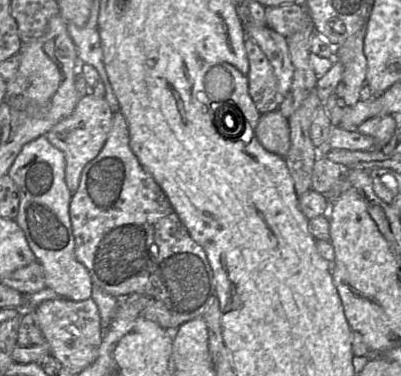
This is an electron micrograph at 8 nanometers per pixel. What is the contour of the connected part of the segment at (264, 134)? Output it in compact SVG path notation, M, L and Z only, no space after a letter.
M279 110L261 115L255 136L268 152L285 158L290 149L290 127L288 119Z

